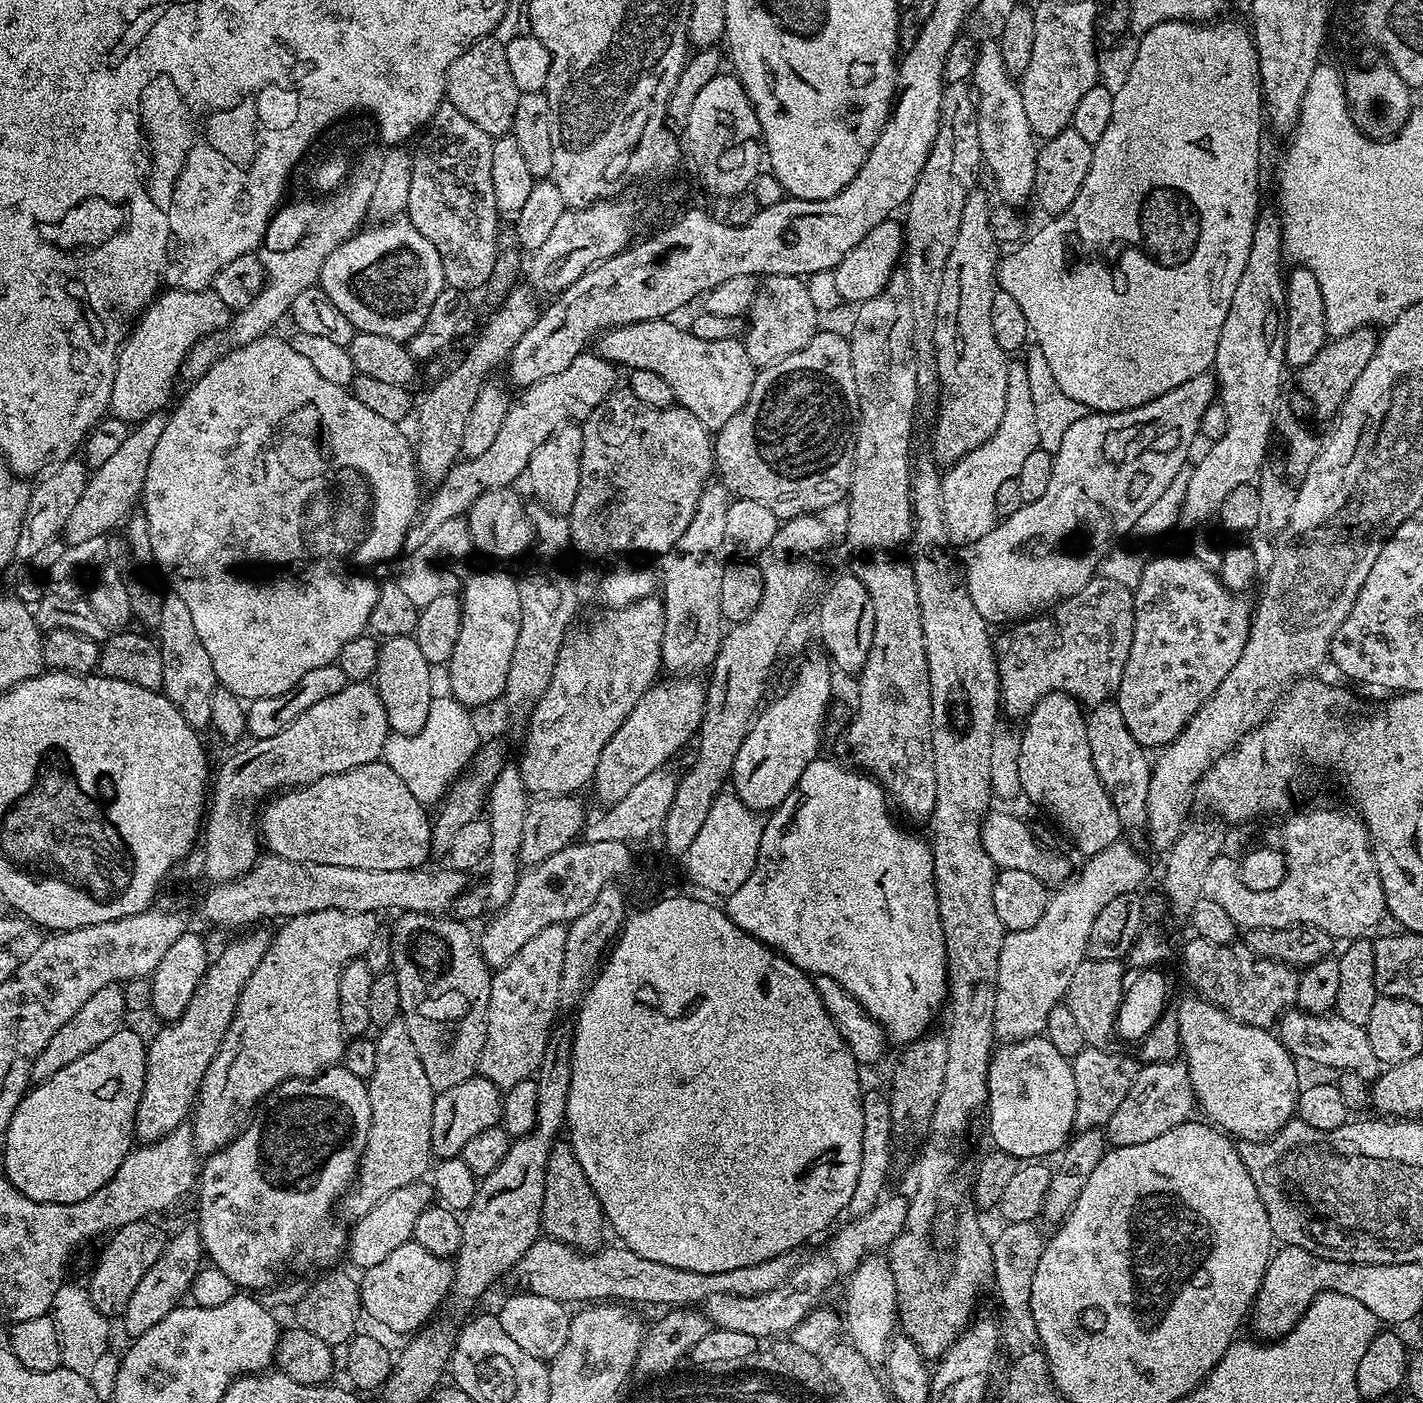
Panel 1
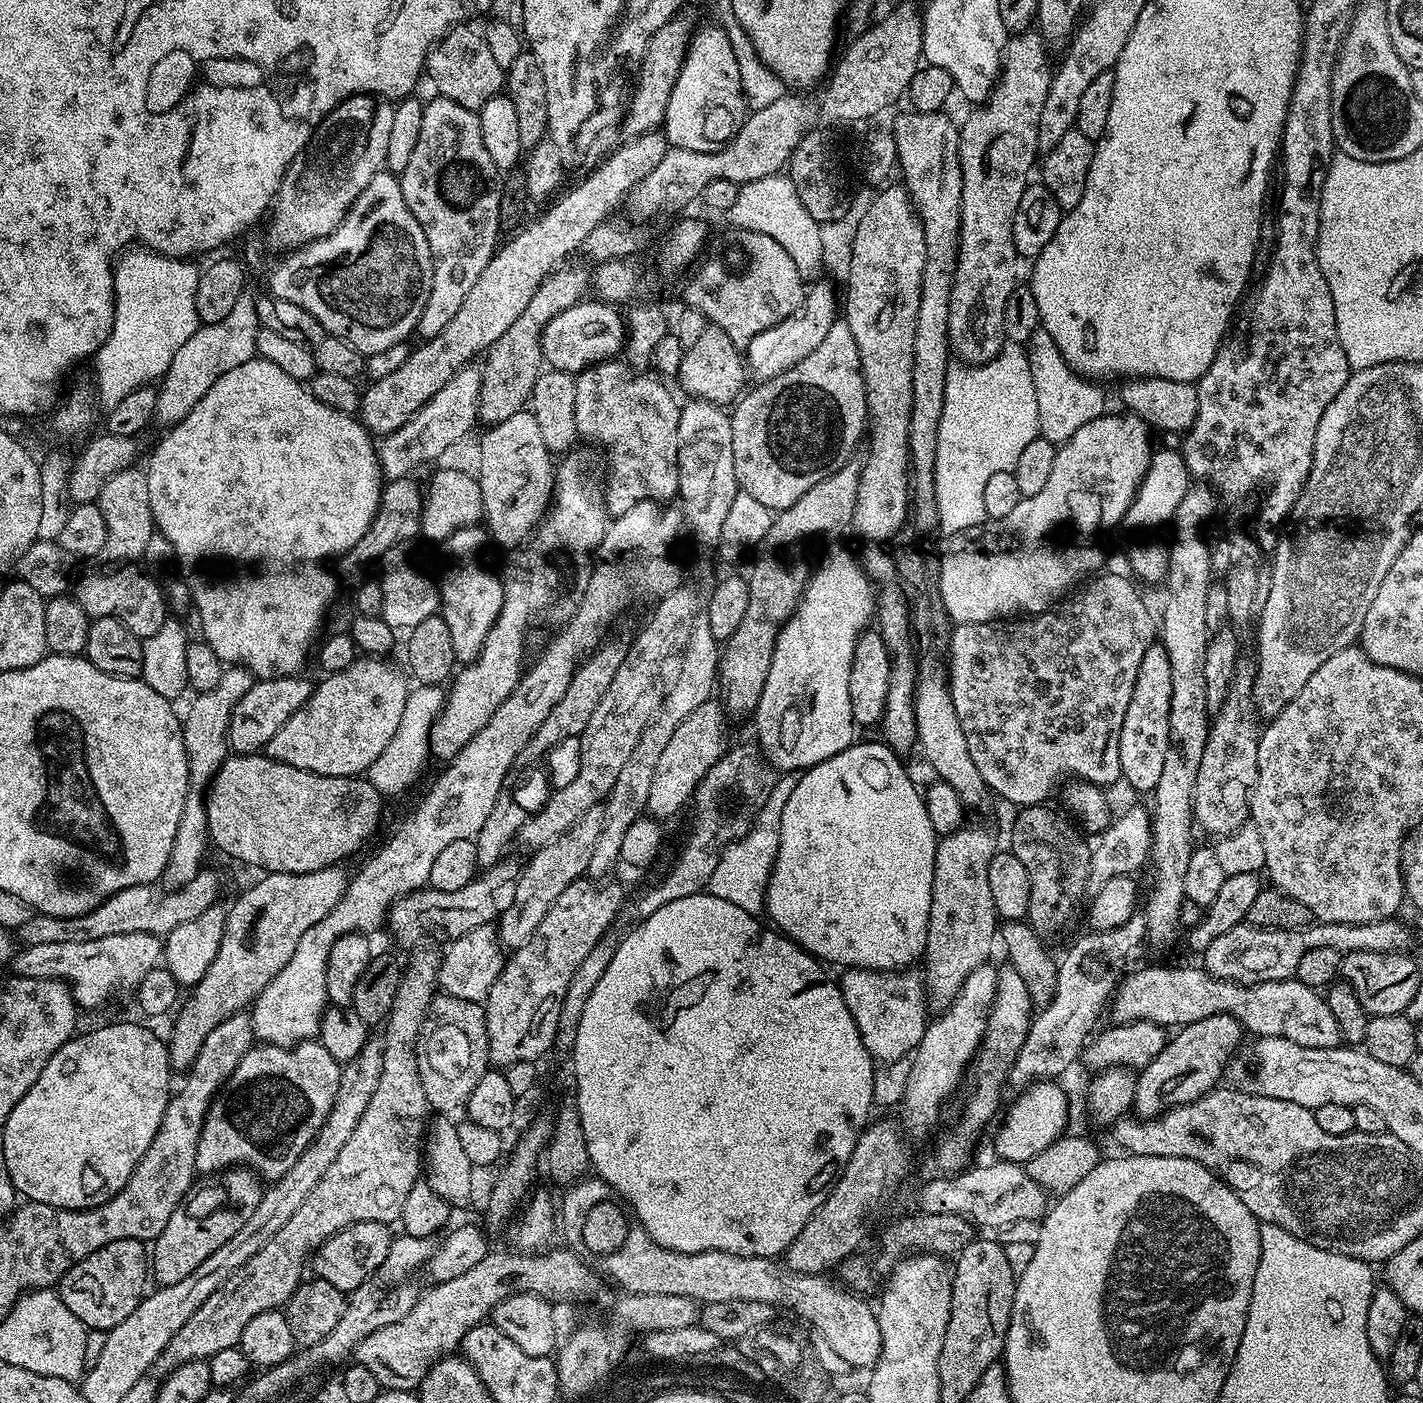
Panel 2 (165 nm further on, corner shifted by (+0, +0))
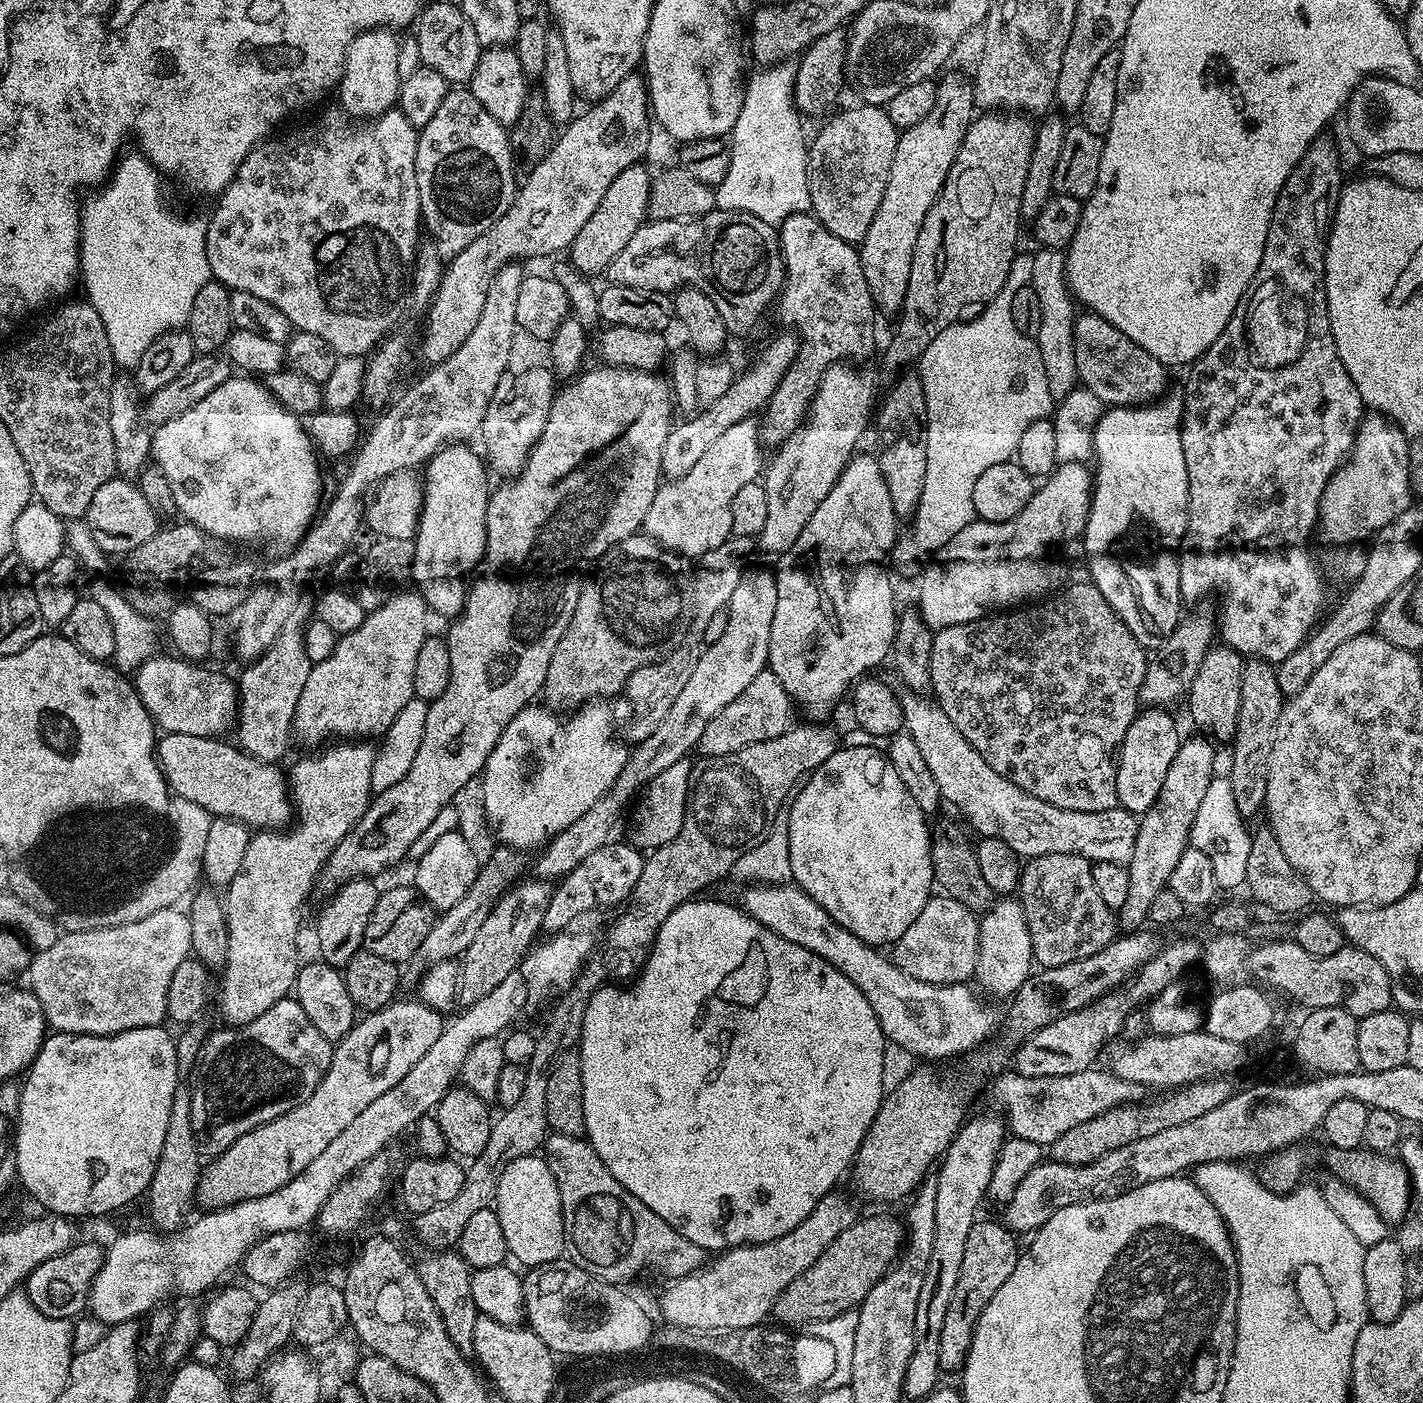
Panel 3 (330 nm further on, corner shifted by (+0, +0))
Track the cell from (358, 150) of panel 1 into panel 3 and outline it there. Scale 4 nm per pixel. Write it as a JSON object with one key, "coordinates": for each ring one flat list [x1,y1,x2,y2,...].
{"coordinates":[[372,28,369,32,360,32,352,39,344,59,344,73,340,75,338,93,340,104,345,113,352,118,371,118,380,116,390,108,397,107,400,98,400,44,396,41,397,33,388,28]]}

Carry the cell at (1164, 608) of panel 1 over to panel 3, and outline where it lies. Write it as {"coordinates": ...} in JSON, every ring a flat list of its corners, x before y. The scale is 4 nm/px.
{"coordinates":[[1145,707,1137,711,1130,722,1130,730,1126,730,1116,766,1116,799,1119,807,1127,812,1143,814,1154,806,1166,770,1170,770,1170,762,1174,762,1174,754,1178,754,1182,733,1176,729,1176,720,1168,712,1163,707]]}

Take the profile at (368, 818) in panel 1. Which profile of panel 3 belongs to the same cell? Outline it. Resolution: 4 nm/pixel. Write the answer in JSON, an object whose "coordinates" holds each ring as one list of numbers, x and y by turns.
{"coordinates":[[169,732,159,737,156,754,160,770,168,781,171,791,181,800,198,802,211,812,213,817,233,816,252,830,280,830,293,819,294,805,290,799,290,784,286,772,279,763,258,759,235,743,227,744,227,739,215,736,195,736]]}

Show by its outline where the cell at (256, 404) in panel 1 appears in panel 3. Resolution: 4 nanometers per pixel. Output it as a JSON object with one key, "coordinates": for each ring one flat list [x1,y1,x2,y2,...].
{"coordinates":[[234,374,226,382,222,382,222,386,218,386,218,390,210,390,210,394,206,394,206,398,202,398,202,402,198,402,198,406,190,406,190,410,178,414,178,418,170,418,170,422,159,425,152,432,151,459,156,466,161,468,170,484,170,489,173,490,177,513,187,523,198,526,207,536,214,536,221,542,241,540,242,543,248,544,251,540,280,539,285,540,288,546,295,546,303,539,305,532,312,527,322,508,319,464,321,461,318,459,313,440,309,436,309,429,302,423,301,417,283,408,273,398,272,391,267,388,265,383,247,374]]}

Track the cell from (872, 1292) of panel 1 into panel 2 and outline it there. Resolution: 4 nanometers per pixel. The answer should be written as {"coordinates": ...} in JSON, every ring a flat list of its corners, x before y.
{"coordinates":[[991,963,978,966,966,982,962,982,962,990,948,1004,948,1007,939,1013,936,1021,934,1019,927,1025,925,1033,922,1034,921,1042,915,1048,911,1057,910,1078,907,1079,906,1092,902,1103,904,1109,903,1127,908,1127,907,1135,922,1136,936,1124,936,1119,940,1116,940,1111,944,1108,944,1103,948,1100,948,1095,955,1090,960,1075,965,1075,966,1069,973,1063,974,1057,980,1047,980,1041,984,1038,984,1030,988,1025,988,1015,992,1009,992,1003,996,997,996,987,998,986,998,972]]}

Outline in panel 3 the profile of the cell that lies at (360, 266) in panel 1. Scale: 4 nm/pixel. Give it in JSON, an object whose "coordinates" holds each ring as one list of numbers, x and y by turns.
{"coordinates":[[399,107,390,108,380,116,371,117,367,122,350,122,347,115,339,115,322,117,320,124,324,128,304,124,285,136,273,135,267,140,261,140,250,150,250,154,246,154,242,166,238,166,234,178,215,201,217,204,212,217,207,217,206,258,210,262,213,280,226,285,232,292,246,291,277,307,289,319,293,329,318,334,318,338,323,338,336,351,337,357,367,357,399,325,396,323,403,318,404,307,409,307,410,304,410,281,416,263,416,250,422,240,416,173,418,129,406,118,406,114,400,112]]}

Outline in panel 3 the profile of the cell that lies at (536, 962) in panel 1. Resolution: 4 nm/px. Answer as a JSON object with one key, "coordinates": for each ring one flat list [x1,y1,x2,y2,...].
{"coordinates":[[609,842,594,850,594,854,582,858,582,862,578,862,578,866,574,866,574,870,570,870,553,887,550,906,544,919,545,929,567,929,571,925,568,923,578,919,583,912,592,912,596,907,612,908,620,903,623,905,635,893,638,878,642,878,645,853,631,842,616,843]]}

